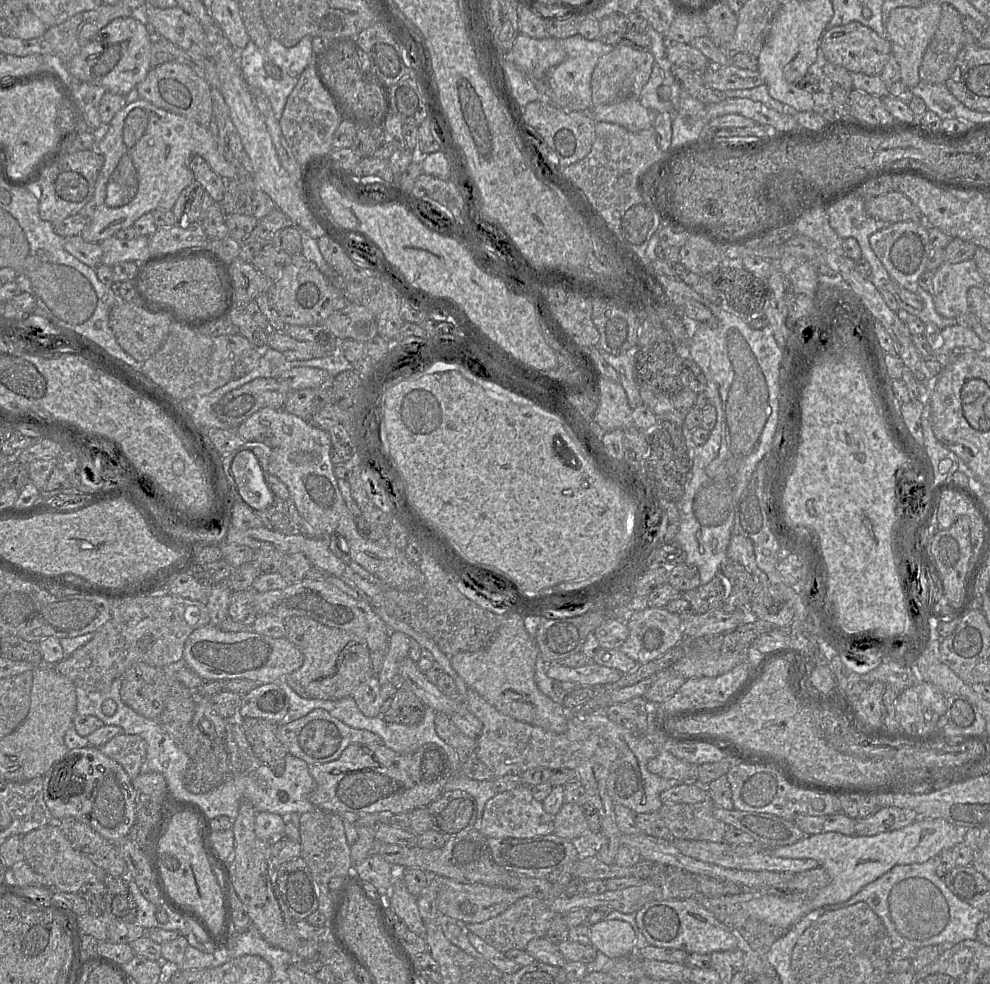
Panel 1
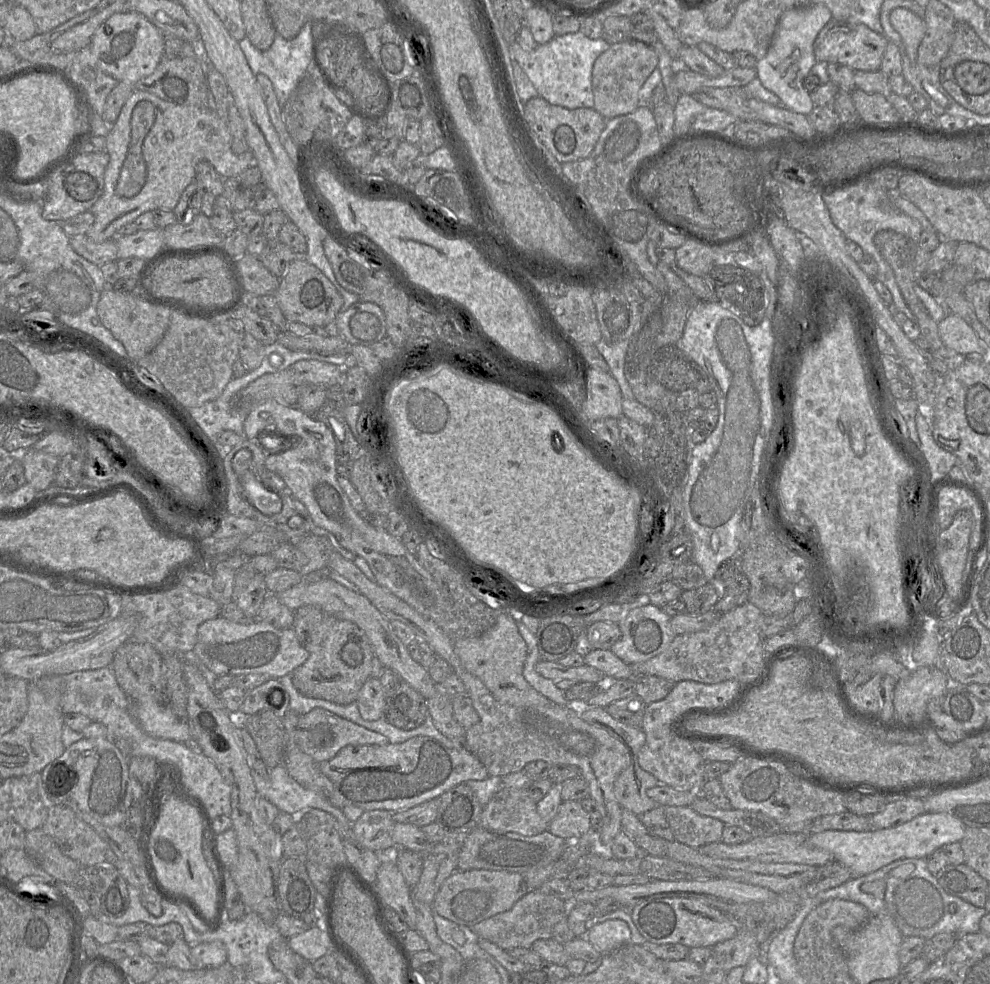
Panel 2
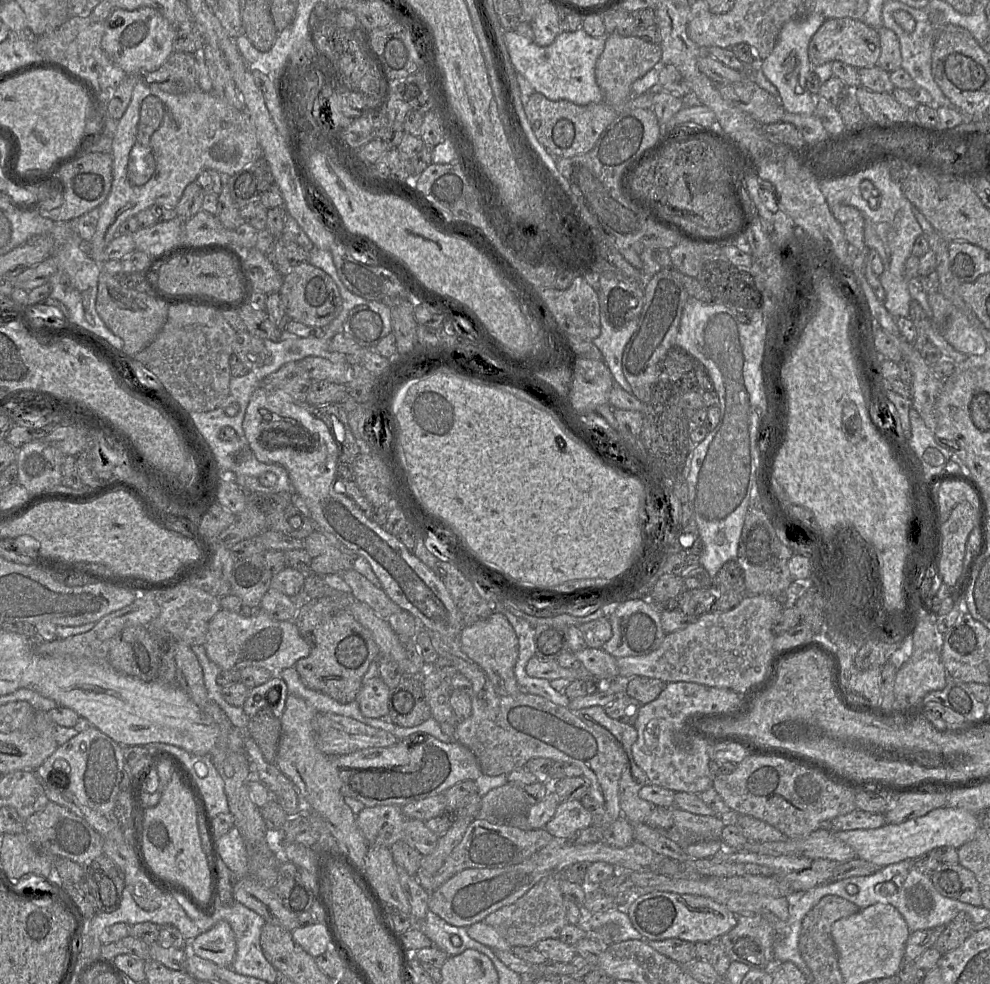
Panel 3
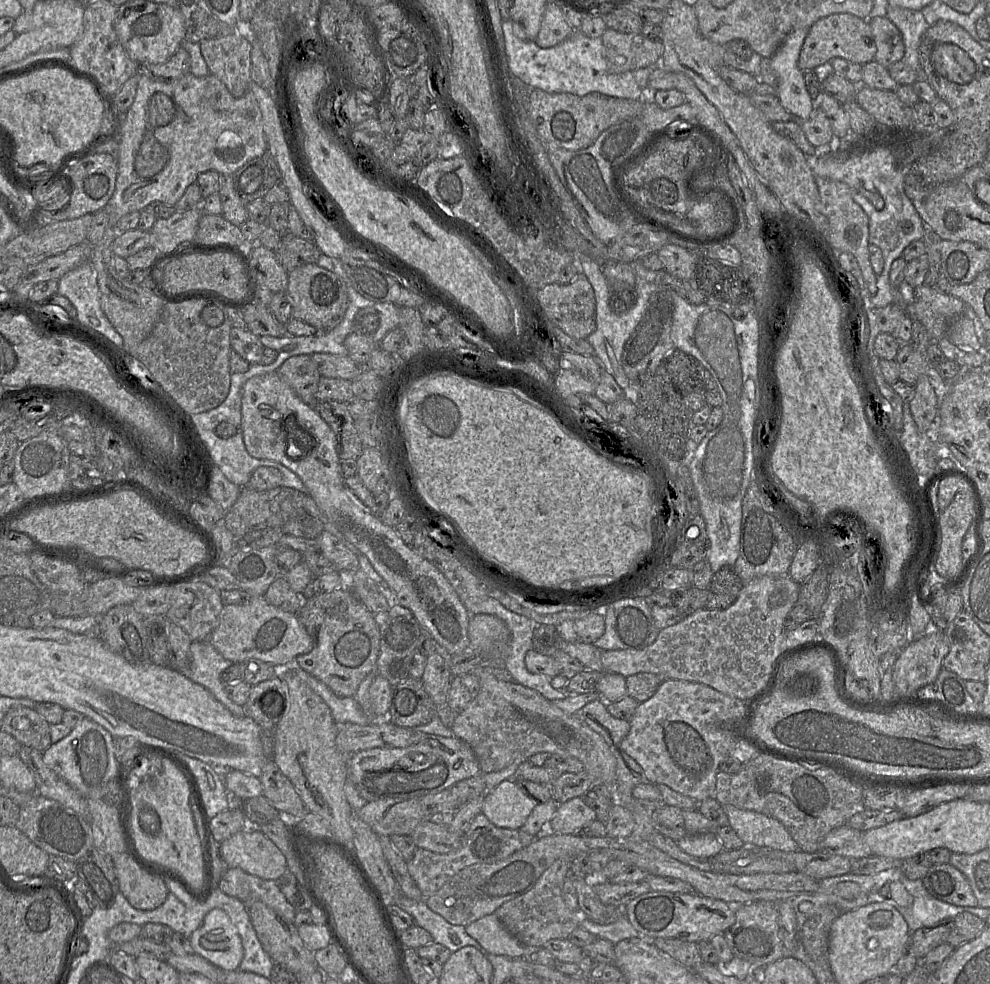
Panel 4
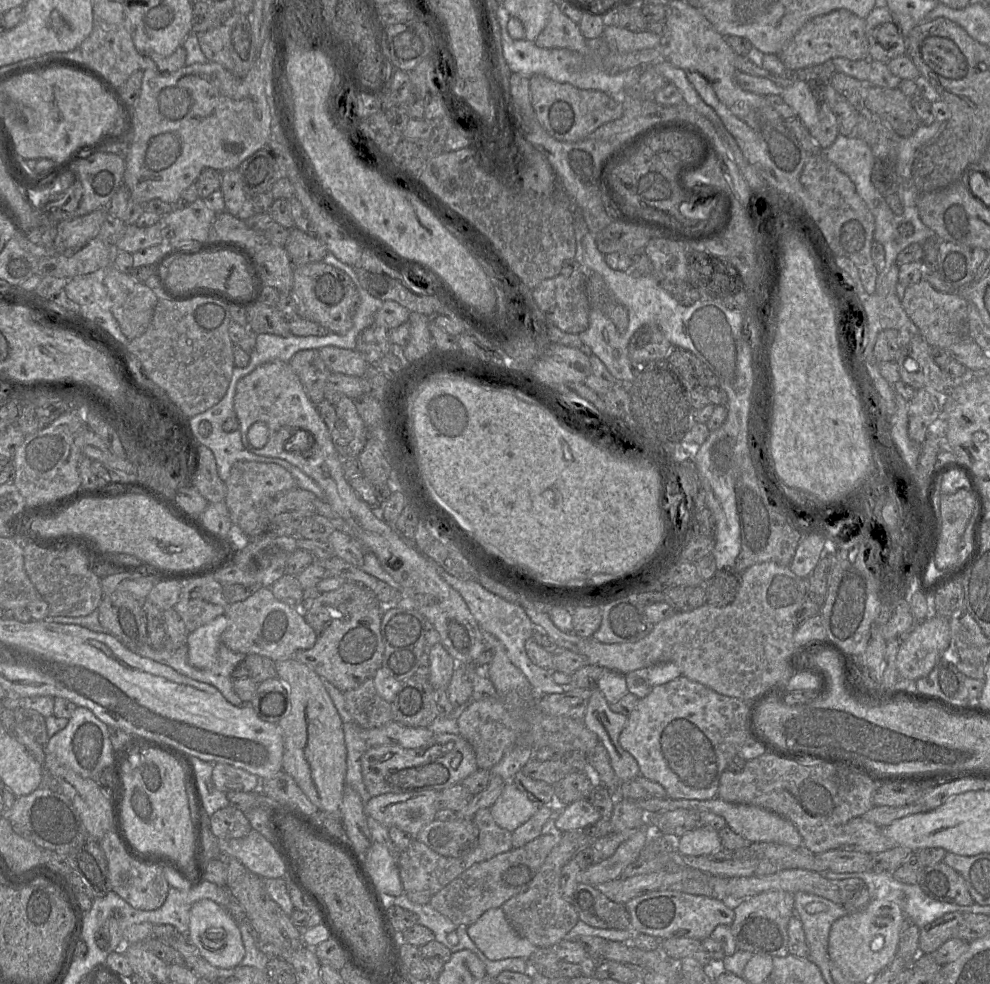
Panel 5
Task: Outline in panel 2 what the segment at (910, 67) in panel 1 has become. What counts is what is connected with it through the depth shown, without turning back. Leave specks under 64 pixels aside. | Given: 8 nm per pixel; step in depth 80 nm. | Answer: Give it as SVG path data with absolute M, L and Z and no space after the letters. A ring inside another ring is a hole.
M895 8L890 13L890 22L901 36L904 50L911 62L917 62L918 48L926 32L926 22L905 8Z

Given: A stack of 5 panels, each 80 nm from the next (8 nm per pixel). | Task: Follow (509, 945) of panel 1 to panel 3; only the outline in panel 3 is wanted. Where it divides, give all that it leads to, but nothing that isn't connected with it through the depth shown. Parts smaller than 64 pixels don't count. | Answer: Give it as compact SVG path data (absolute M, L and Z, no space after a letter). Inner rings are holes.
M551 873L543 877L515 903L502 907L488 915L483 921L493 927L511 947L535 947L545 939L560 937L563 927L568 923L563 903L560 881L563 873Z

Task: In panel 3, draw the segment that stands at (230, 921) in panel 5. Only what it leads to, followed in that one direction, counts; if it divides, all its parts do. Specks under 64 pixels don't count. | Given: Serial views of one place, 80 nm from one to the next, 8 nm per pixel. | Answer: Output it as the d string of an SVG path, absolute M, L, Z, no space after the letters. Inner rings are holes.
M221 920L188 942L189 950L198 957L221 967L231 967L236 954L236 941L228 922Z

